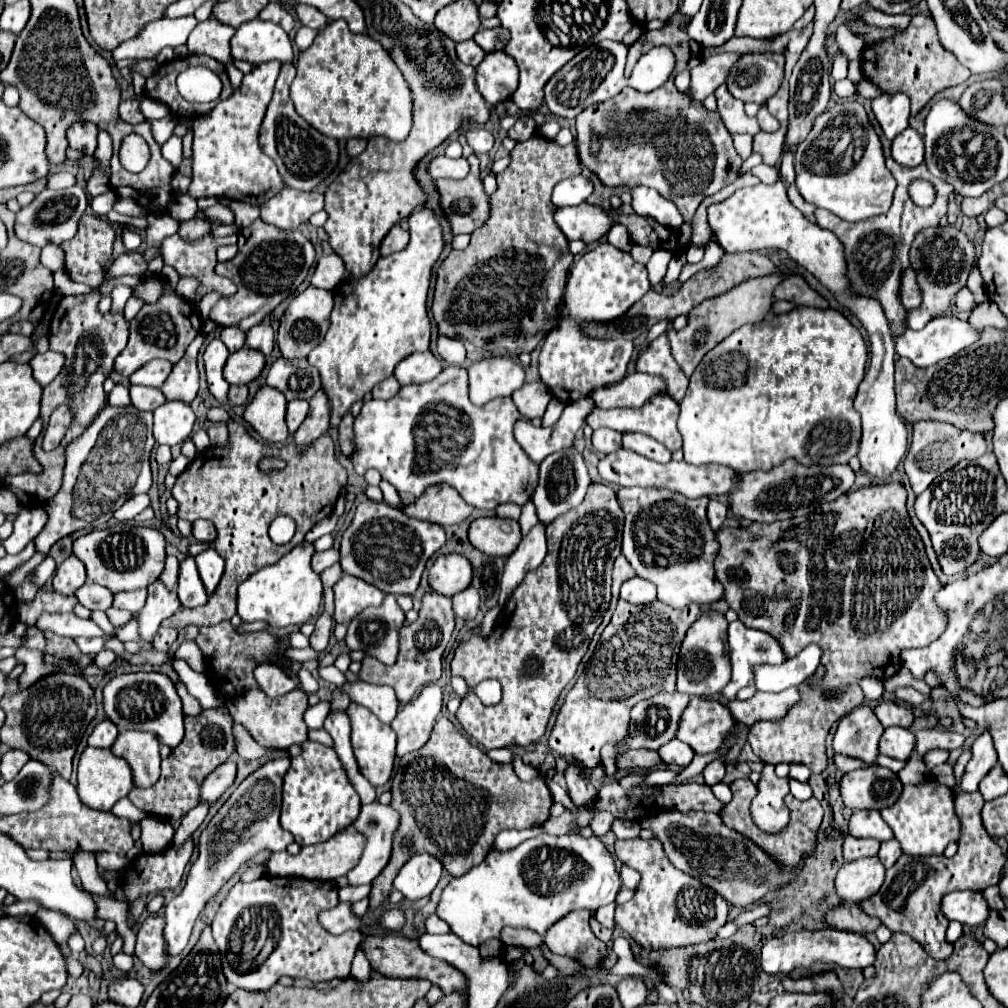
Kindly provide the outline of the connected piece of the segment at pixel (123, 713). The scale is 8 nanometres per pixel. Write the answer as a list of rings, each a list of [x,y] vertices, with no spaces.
[[[127,673],[113,677],[103,689],[103,705],[107,717],[119,729],[139,729],[149,731],[157,737],[161,745],[177,747],[185,734],[184,714],[181,699],[173,681],[163,673]]]

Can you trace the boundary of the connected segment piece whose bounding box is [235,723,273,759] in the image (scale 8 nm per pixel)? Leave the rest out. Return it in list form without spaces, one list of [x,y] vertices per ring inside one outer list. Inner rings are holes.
[[[235,723],[235,741],[237,741],[237,753],[241,755],[241,757],[245,757],[245,759],[259,759],[259,757],[263,757],[265,753],[269,755],[273,749],[265,749],[265,747],[261,747],[261,745],[257,745],[253,739],[251,739],[251,735],[239,725],[239,723]]]

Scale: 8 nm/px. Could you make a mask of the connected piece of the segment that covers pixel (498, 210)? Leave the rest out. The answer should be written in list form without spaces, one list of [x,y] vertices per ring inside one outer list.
[[[539,133],[527,141],[517,143],[511,151],[509,167],[497,175],[497,191],[489,197],[489,219],[471,233],[471,243],[467,249],[451,251],[439,265],[433,317],[439,325],[439,333],[463,341],[471,361],[495,355],[507,355],[515,359],[521,353],[531,353],[547,331],[559,327],[565,279],[573,263],[573,253],[569,251],[569,241],[553,221],[555,207],[551,203],[551,191],[561,179],[577,177],[579,173],[581,167],[575,155],[575,145],[559,147]]]

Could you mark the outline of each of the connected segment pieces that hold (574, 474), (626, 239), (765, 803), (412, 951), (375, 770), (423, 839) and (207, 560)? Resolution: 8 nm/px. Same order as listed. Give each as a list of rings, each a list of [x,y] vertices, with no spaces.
[[[573,447],[545,457],[545,461],[541,461],[541,465],[539,465],[539,485],[537,485],[535,495],[531,499],[535,509],[537,509],[539,521],[543,525],[549,525],[557,517],[561,517],[561,513],[567,513],[569,509],[575,509],[577,505],[581,505],[581,501],[585,499],[589,483],[591,481],[589,481],[585,461],[583,461],[581,453],[575,451]]]
[[[617,223],[617,225],[611,227],[607,239],[609,239],[609,243],[613,243],[617,249],[627,251],[627,253],[629,253],[629,249],[631,249],[631,245],[633,245],[633,241],[631,241],[625,225],[621,225],[621,223]]]
[[[765,764],[757,783],[757,797],[751,801],[751,817],[763,833],[779,833],[789,825],[789,809],[783,797],[789,793],[787,779],[775,775],[774,765]]]
[[[387,933],[381,937],[365,937],[359,945],[359,949],[363,949],[365,957],[369,959],[371,967],[375,971],[383,971],[385,977],[395,977],[395,979],[427,979],[435,985],[441,987],[443,993],[451,993],[455,989],[465,989],[465,975],[455,969],[453,965],[449,965],[443,959],[435,959],[431,955],[427,955],[425,951],[421,951],[419,943],[403,933]]]
[[[351,703],[347,707],[347,715],[351,719],[351,743],[353,743],[353,753],[355,759],[359,763],[361,775],[373,785],[373,787],[383,787],[393,771],[393,759],[395,759],[395,733],[391,729],[391,725],[381,723],[377,717],[373,717],[373,713],[369,713],[369,709],[365,709],[363,705]]]
[[[447,717],[437,719],[427,745],[401,757],[391,781],[391,795],[391,807],[401,815],[401,821],[395,829],[391,859],[373,881],[371,909],[387,899],[395,875],[419,851],[431,853],[453,877],[459,877],[493,851],[495,837],[503,829],[543,825],[553,803],[545,781],[519,781],[513,765],[493,761],[483,749],[471,745]]]
[[[213,547],[201,551],[197,557],[195,557],[195,563],[197,563],[197,569],[199,569],[199,575],[201,575],[201,581],[207,589],[207,593],[211,595],[223,575],[223,569],[225,569],[225,563],[223,559],[217,555],[217,551]]]

